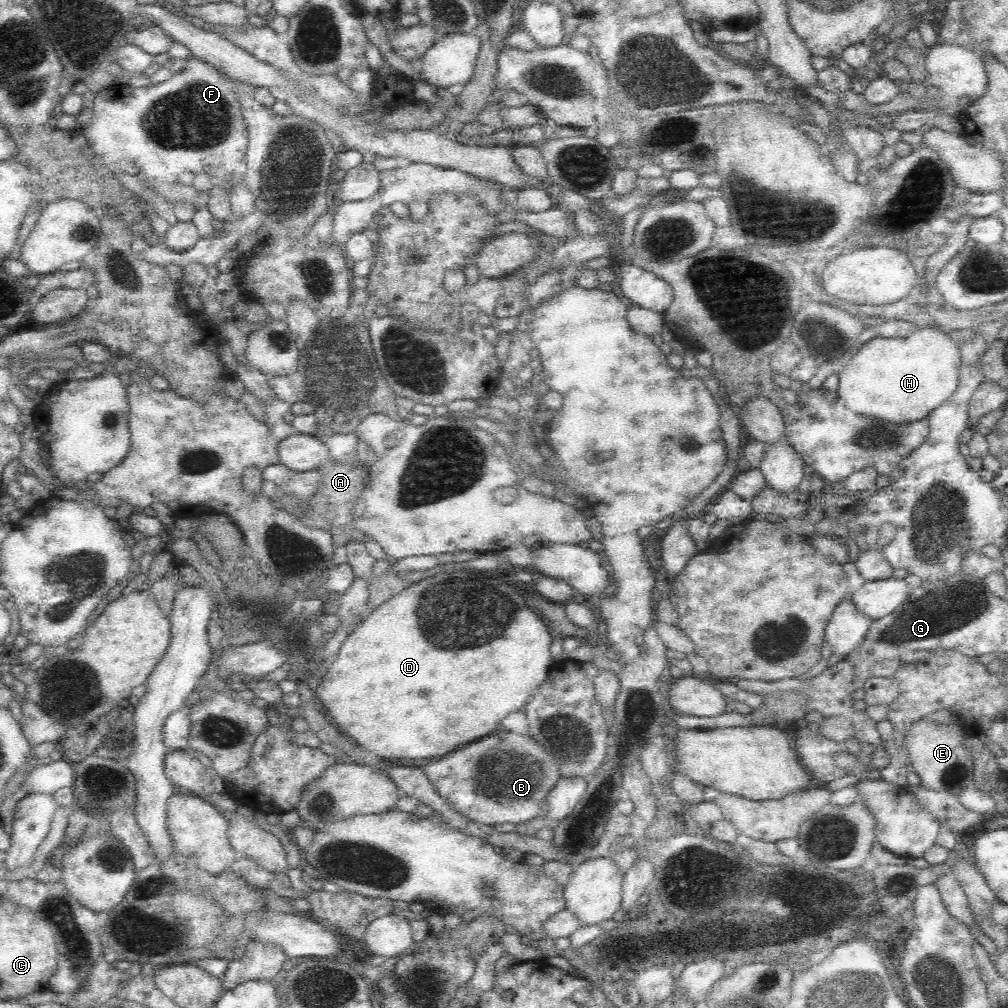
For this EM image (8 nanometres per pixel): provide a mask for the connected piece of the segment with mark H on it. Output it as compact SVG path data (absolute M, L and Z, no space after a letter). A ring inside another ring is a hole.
M916 329L906 338L872 338L840 370L838 397L862 417L914 422L927 417L956 391L960 364L960 346L940 329Z

